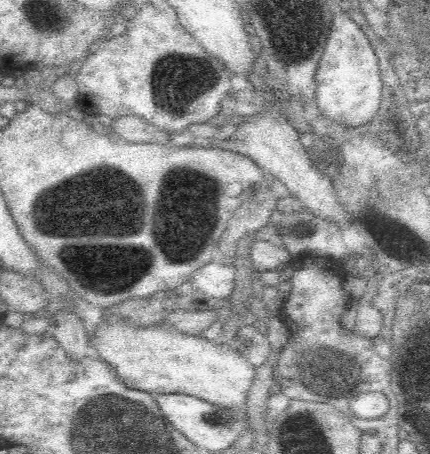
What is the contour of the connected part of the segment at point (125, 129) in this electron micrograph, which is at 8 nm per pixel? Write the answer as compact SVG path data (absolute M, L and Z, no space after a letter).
M122 116L114 120L108 128L112 134L120 136L128 144L158 144L166 146L170 140L170 132L154 128L140 116Z

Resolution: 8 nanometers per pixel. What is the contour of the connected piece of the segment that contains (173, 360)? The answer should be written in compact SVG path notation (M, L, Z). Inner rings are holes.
M112 318L106 326L102 322L96 328L90 342L94 356L102 356L128 388L148 394L188 394L222 410L242 410L256 378L256 366L252 366L238 350L224 344L210 344L198 336L178 334L168 328L168 324L130 328L126 320Z

